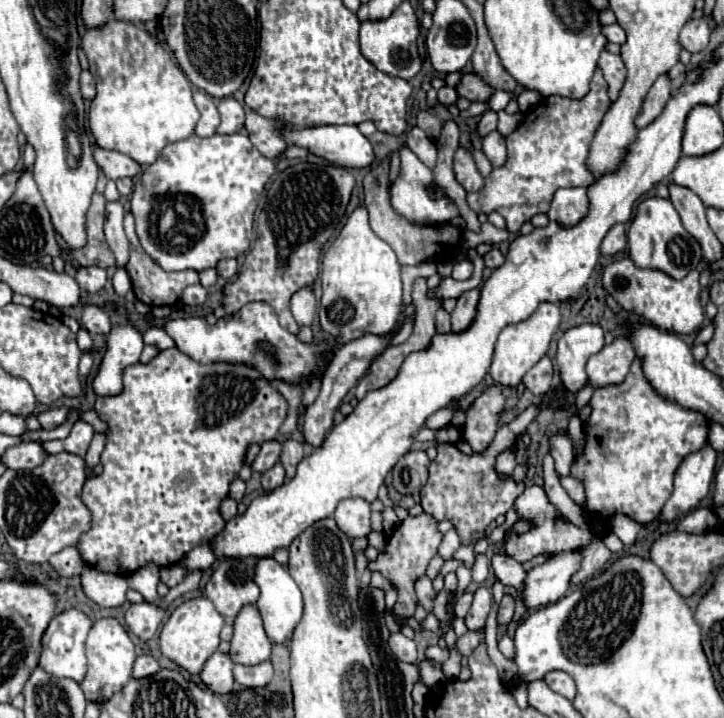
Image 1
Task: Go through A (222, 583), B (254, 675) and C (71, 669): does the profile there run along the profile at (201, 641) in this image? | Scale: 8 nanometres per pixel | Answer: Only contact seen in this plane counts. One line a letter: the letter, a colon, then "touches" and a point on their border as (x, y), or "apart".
A: touches (212, 603)
B: apart
C: apart

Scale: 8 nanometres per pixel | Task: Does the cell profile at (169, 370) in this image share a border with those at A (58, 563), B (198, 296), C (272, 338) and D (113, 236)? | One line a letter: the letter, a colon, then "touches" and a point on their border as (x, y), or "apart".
A: touches (80, 557)
B: apart
C: touches (223, 362)
D: apart

